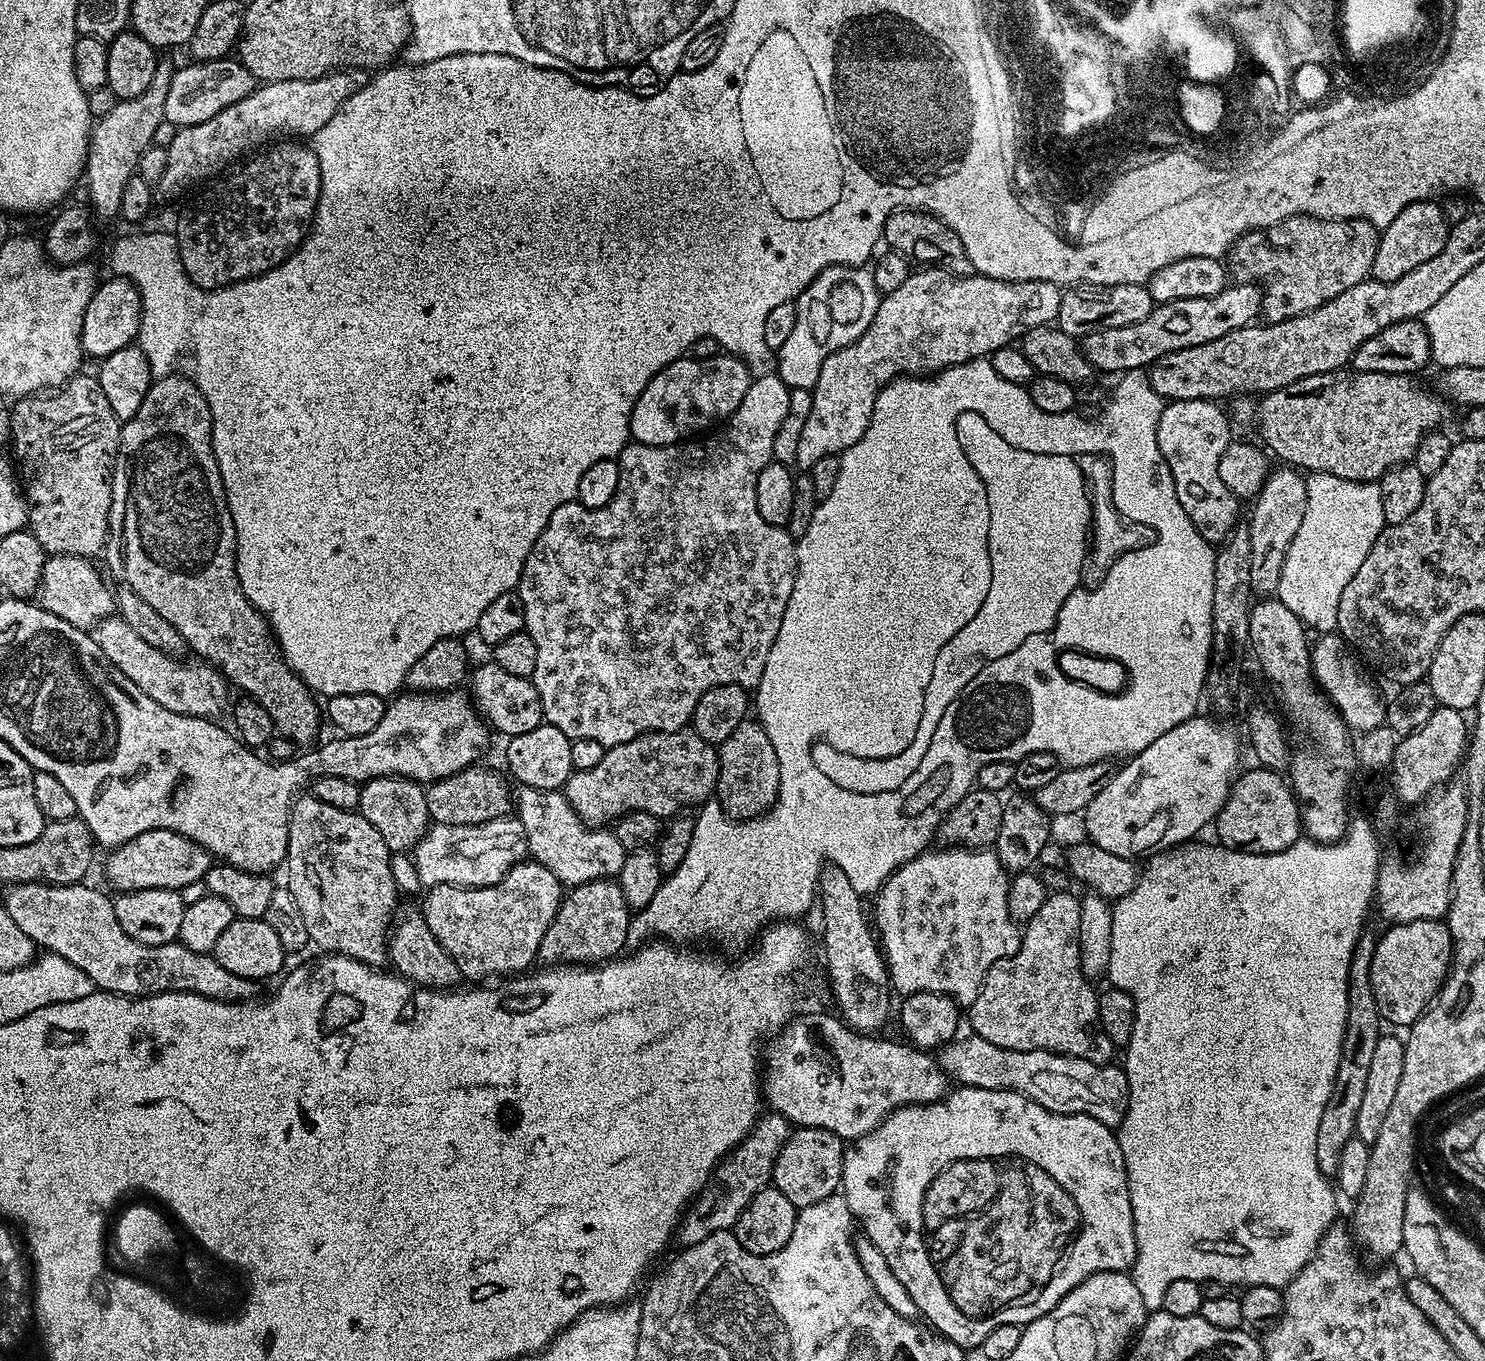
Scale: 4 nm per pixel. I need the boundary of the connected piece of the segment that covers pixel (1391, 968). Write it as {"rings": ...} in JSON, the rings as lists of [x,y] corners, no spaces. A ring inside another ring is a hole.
{"rings":[[[1419,920],[1394,924],[1376,942],[1370,982],[1374,986],[1374,998],[1385,1021],[1410,1026],[1424,1009],[1436,998],[1441,984],[1452,966],[1452,939],[1447,923],[1439,920]]]}

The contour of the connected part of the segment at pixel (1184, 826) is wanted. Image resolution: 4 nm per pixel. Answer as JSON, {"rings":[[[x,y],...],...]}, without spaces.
{"rings":[[[1204,714],[1191,716],[1186,722],[1182,722],[1178,726],[1174,726],[1174,730],[1166,730],[1166,734],[1162,734],[1162,738],[1154,738],[1154,742],[1150,742],[1150,746],[1146,746],[1146,750],[1137,752],[1135,756],[1127,761],[1128,764],[1124,769],[1117,771],[1112,775],[1110,780],[1106,782],[1102,790],[1095,795],[1094,800],[1090,802],[1088,808],[1082,813],[1084,819],[1084,828],[1088,831],[1087,839],[1091,843],[1096,844],[1102,850],[1110,850],[1110,854],[1118,854],[1127,860],[1140,858],[1143,852],[1151,853],[1153,850],[1171,850],[1185,842],[1191,841],[1193,838],[1199,837],[1199,832],[1204,827],[1211,825],[1215,821],[1216,816],[1222,810],[1222,806],[1226,802],[1228,792],[1232,789],[1234,777],[1237,775],[1240,764],[1240,740],[1227,728],[1227,723],[1217,723],[1215,719],[1209,718]]]}

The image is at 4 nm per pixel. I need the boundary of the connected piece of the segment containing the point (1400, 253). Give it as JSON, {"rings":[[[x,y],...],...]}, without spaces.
{"rings":[[[1421,198],[1413,204],[1405,204],[1396,217],[1388,221],[1388,224],[1380,232],[1378,250],[1374,254],[1374,266],[1371,279],[1382,282],[1394,282],[1402,278],[1402,274],[1410,274],[1414,266],[1422,266],[1422,262],[1430,262],[1442,246],[1446,246],[1450,220],[1444,217],[1442,209],[1436,205],[1432,198]]]}

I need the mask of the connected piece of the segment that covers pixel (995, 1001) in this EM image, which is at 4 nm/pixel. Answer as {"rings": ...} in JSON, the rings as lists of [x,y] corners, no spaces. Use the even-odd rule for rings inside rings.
{"rings":[[[1056,890],[1048,895],[1042,910],[1034,914],[1028,923],[1023,925],[1020,945],[1013,956],[1003,956],[986,974],[978,998],[967,1009],[966,1024],[972,1027],[975,1035],[994,1042],[1006,1050],[1029,1052],[1060,1052],[1063,1056],[1077,1056],[1086,1062],[1111,1065],[1114,1045],[1106,1038],[1098,1018],[1098,992],[1093,981],[1084,975],[1080,965],[1080,943],[1078,926],[1080,925],[1080,896],[1071,896],[1068,892]]]}

